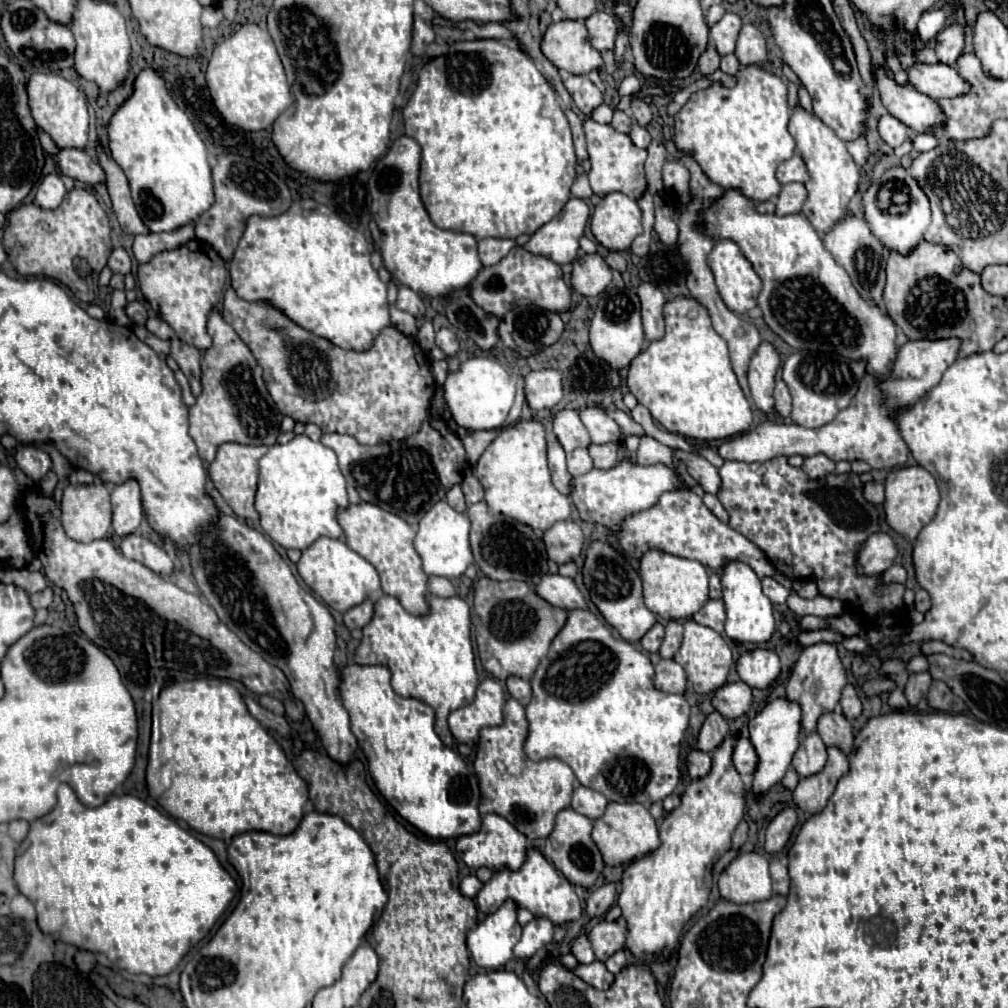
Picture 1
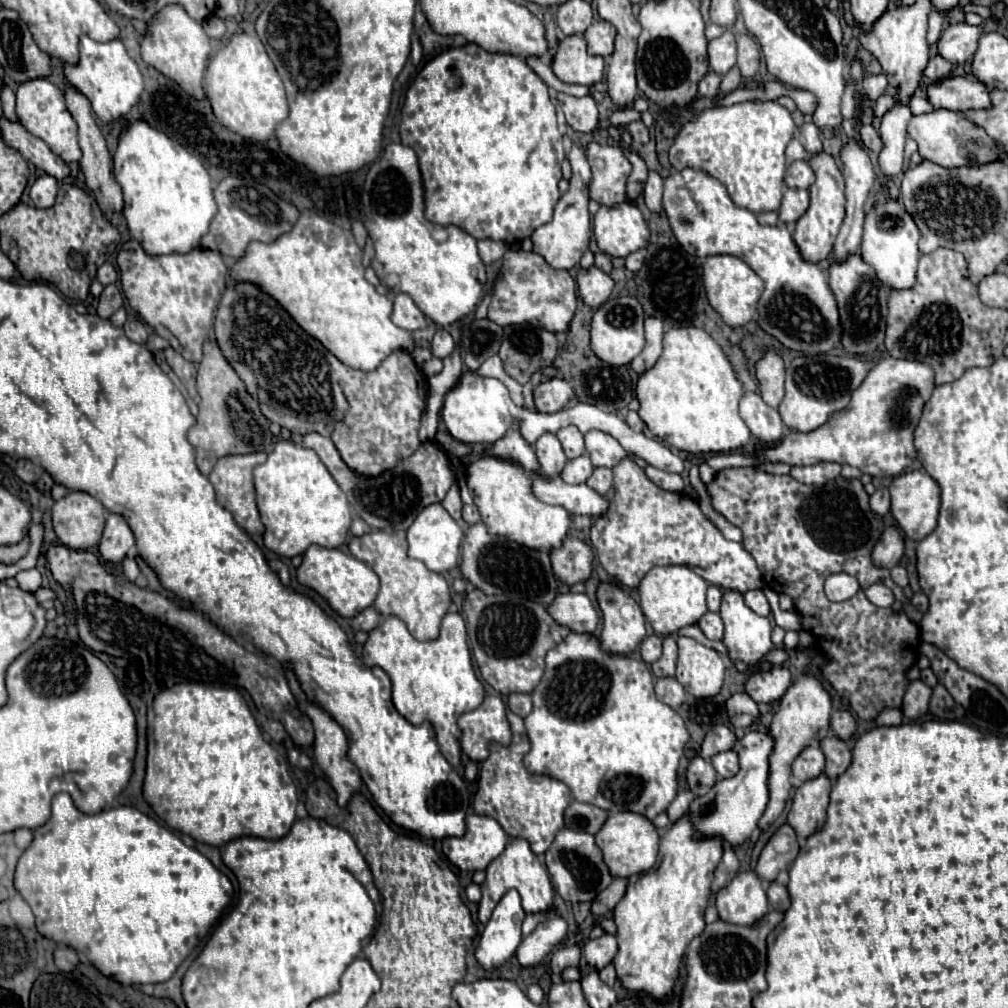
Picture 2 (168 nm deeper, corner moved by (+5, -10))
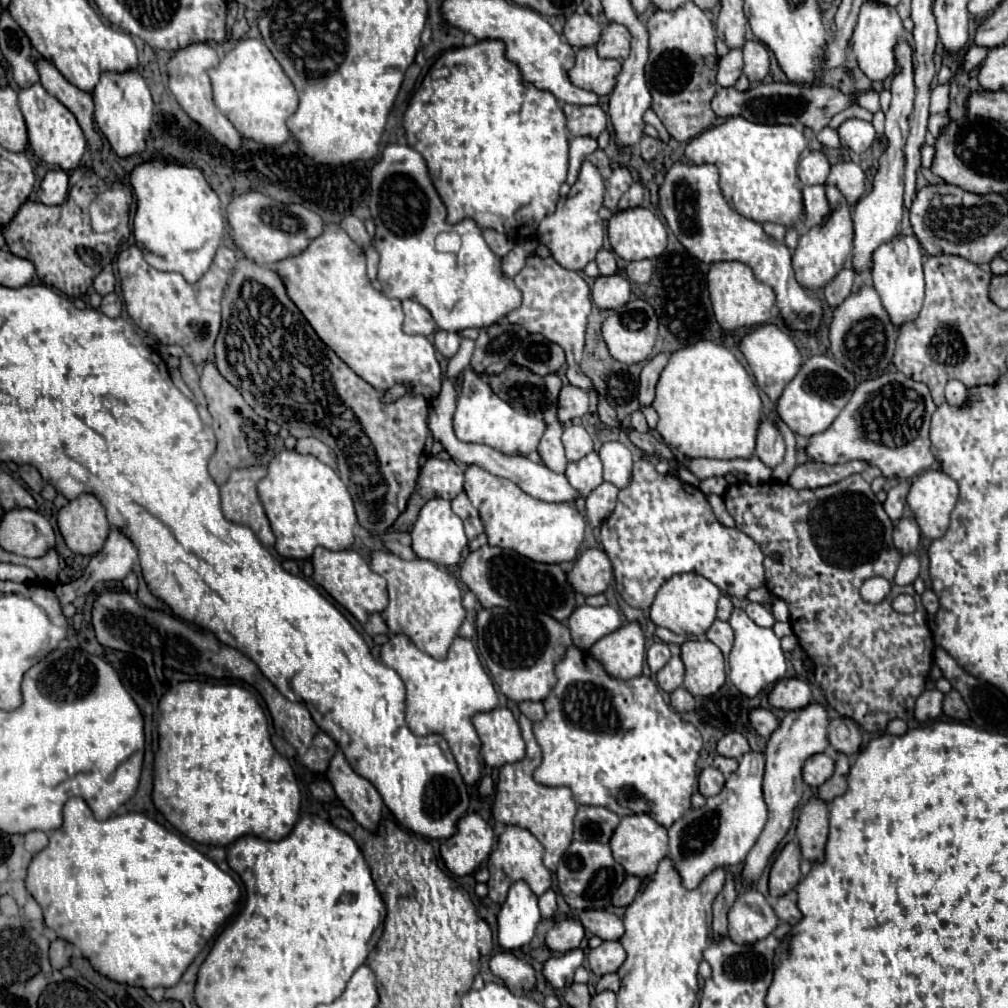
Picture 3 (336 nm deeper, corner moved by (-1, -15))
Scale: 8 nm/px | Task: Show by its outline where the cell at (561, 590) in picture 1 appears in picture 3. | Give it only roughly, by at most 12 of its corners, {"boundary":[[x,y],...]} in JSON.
{"boundary":[[581,605],[569,617],[573,645],[591,649],[621,627],[611,605]]}

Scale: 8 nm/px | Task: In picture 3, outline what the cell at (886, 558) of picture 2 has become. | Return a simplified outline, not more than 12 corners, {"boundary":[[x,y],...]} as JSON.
{"boundary":[[901,519],[893,529],[893,543],[901,555],[919,545],[915,519]]}

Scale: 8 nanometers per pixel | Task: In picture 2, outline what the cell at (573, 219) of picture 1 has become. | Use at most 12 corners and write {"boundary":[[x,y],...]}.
{"boundary":[[573,146],[573,176],[551,222],[533,234],[549,266],[571,270],[589,250],[591,168]]}

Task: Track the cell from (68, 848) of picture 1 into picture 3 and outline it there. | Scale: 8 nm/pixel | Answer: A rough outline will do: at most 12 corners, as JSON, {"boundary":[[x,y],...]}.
{"boundary":[[81,797],[29,863],[97,973],[177,985],[239,885],[137,812]]}

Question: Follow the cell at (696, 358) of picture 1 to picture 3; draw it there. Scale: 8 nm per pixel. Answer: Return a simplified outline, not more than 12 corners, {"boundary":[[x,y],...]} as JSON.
{"boundary":[[723,345],[673,351],[651,407],[689,459],[755,451],[759,389]]}

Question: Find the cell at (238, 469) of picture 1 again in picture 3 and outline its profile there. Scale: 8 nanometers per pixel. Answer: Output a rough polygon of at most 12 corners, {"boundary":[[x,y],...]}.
{"boundary":[[265,465],[231,471],[219,487],[223,515],[255,531],[275,535],[257,495]]}

